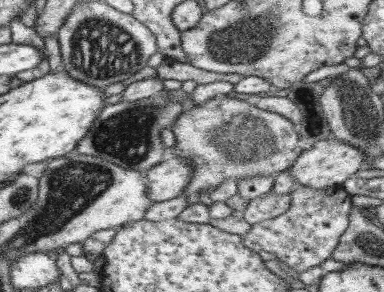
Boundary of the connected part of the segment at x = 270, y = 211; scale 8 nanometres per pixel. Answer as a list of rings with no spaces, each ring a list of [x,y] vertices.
[[[269,191],[252,199],[243,213],[243,219],[255,225],[285,213],[290,206],[290,194],[277,195]]]

